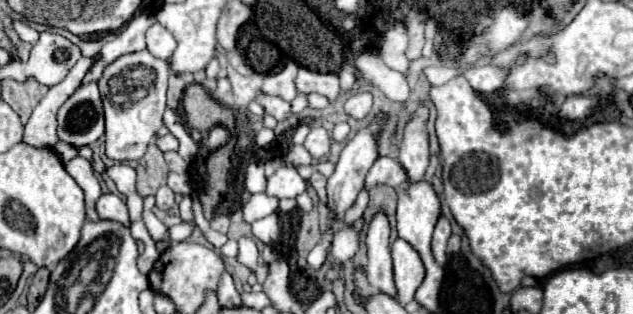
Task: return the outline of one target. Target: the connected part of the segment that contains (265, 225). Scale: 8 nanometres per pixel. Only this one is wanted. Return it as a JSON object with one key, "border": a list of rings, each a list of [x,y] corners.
{"border":[[[269,214],[263,220],[253,222],[253,236],[259,238],[261,242],[265,242],[265,244],[275,242],[279,238],[279,232],[281,232],[281,228],[279,228],[277,214]]]}

